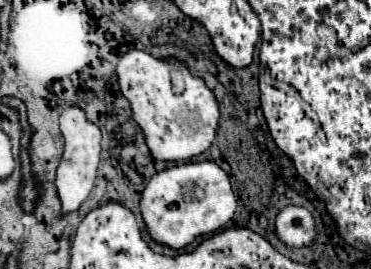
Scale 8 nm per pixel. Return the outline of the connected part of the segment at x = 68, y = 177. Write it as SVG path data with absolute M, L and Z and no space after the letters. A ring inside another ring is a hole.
M76 106L66 108L60 116L60 130L64 136L64 156L60 160L60 166L56 170L56 192L62 204L62 214L70 214L72 210L78 210L80 204L88 198L94 178L96 178L96 168L100 162L100 128L84 116L84 112Z

